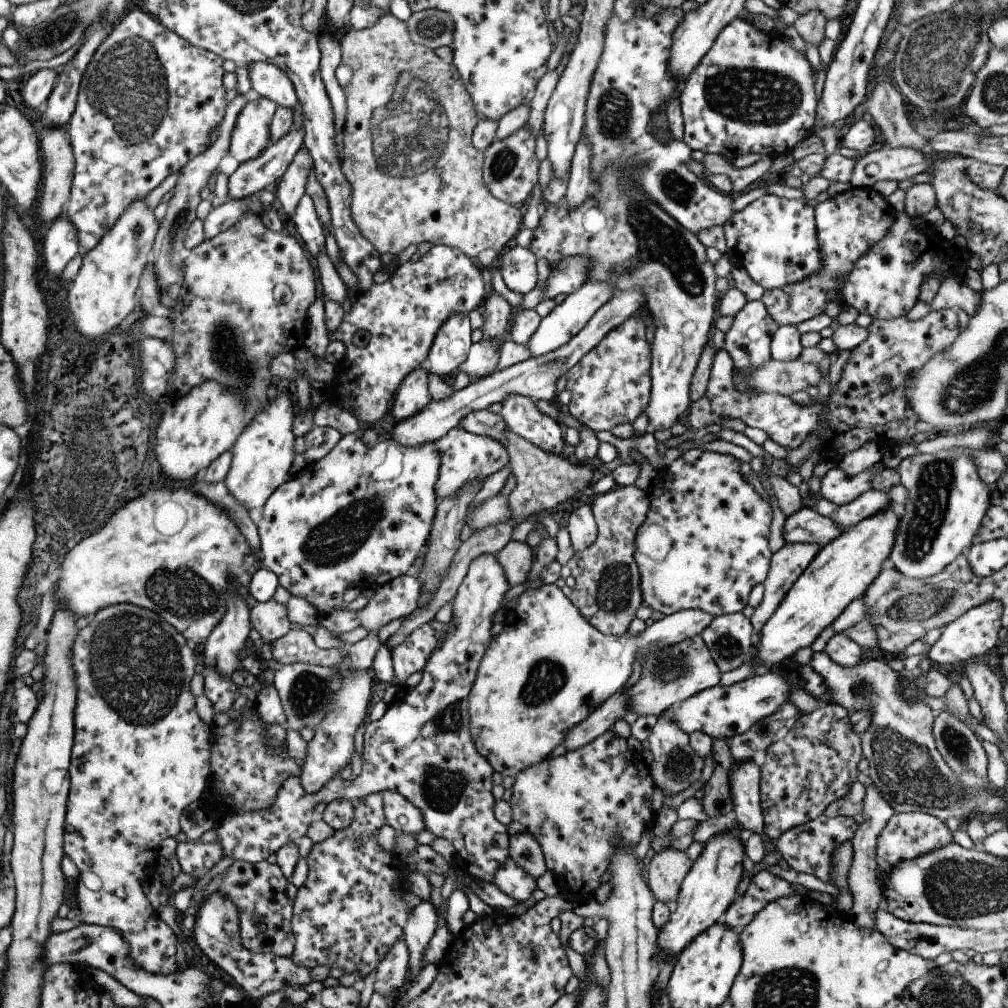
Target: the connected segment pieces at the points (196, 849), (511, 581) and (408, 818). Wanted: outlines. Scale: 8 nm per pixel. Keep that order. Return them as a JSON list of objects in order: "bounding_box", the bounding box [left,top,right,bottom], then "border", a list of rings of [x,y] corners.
[{"bounding_box":[174,840,223,879],"border":[[[216,840],[210,844],[177,842],[174,855],[177,857],[181,872],[197,876],[199,879],[222,859],[223,852]]]},{"bounding_box":[494,541,534,587],"border":[[[525,541],[507,542],[494,556],[497,564],[503,568],[503,576],[509,587],[526,582],[534,554]]]},{"bounding_box":[381,790,425,835],"border":[[[383,790],[381,792],[381,808],[385,824],[395,831],[413,835],[425,828],[423,820],[421,820],[421,812],[397,792]]]}]

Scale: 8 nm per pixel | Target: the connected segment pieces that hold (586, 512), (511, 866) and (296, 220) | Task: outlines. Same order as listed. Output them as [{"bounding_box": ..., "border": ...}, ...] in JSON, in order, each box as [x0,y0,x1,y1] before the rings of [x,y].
[{"bounding_box":[566,505,597,552],"border":[[[589,505],[573,510],[567,518],[566,530],[574,552],[585,550],[597,538],[596,524]]]},{"bounding_box":[491,856,536,902],"border":[[[509,856],[495,870],[491,884],[517,902],[527,900],[536,890],[536,880],[525,874]]]},{"bounding_box":[289,195,325,257],"border":[[[304,195],[297,202],[293,215],[289,219],[293,221],[293,226],[309,254],[312,257],[317,256],[321,248],[324,248],[325,234],[323,234],[321,222],[317,219],[317,212],[309,196]]]}]

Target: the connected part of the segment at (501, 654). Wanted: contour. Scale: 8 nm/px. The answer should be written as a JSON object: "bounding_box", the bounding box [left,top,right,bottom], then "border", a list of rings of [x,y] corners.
{"bounding_box":[467,583,713,777],"border":[[[553,583],[527,589],[518,596],[514,608],[506,610],[501,630],[492,634],[467,696],[469,736],[477,754],[502,777],[515,777],[521,770],[542,762],[563,742],[573,726],[580,724],[629,683],[640,658],[655,654],[655,650],[663,650],[663,646],[675,646],[677,642],[700,635],[713,618],[701,610],[684,609],[665,615],[657,622],[648,622],[639,635],[627,631],[621,636],[605,635],[593,628]]]}

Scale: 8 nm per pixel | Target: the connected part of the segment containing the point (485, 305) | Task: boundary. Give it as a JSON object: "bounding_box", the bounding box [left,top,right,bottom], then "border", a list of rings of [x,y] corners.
{"bounding_box":[480,290,512,344],"border":[[[495,290],[481,304],[483,324],[480,327],[483,332],[482,340],[497,340],[503,344],[503,332],[512,314],[512,307]]]}

